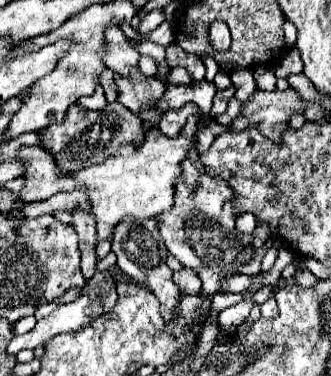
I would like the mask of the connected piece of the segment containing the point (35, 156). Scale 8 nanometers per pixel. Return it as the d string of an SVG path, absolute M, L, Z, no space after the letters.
M20 147L16 153L24 169L24 187L20 189L22 201L44 201L58 191L74 191L82 185L74 179L66 179L56 163L52 153L46 153L42 147Z

